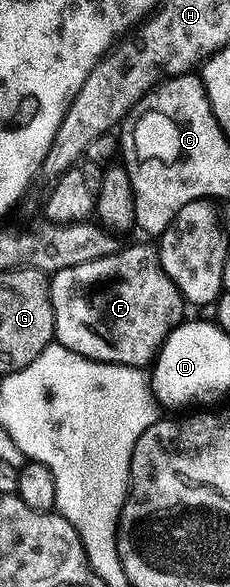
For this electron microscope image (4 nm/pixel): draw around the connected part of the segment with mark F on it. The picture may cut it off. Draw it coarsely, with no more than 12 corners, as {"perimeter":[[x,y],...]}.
{"perimeter":[[157,247],[49,277],[57,343],[142,368],[183,323]]}

